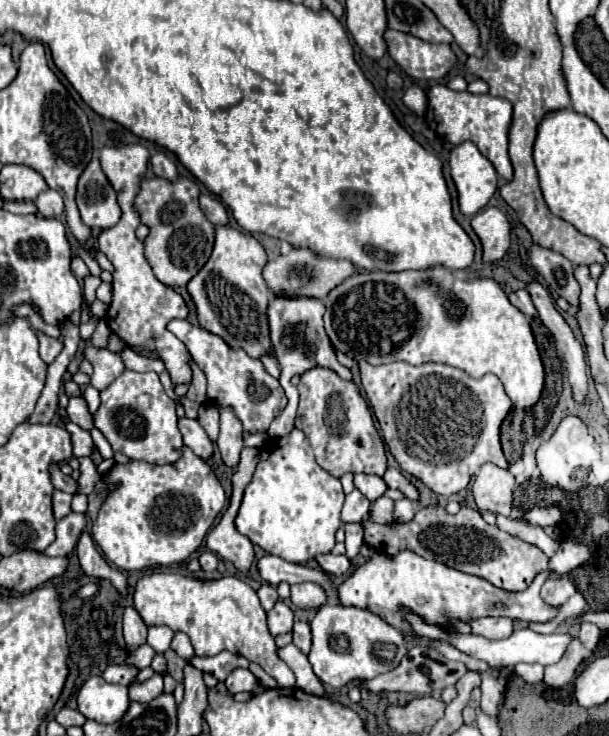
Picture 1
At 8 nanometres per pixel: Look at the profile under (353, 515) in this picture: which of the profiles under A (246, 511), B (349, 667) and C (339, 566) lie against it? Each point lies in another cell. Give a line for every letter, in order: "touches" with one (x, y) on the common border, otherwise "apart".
A: touches (341, 509)
B: apart
C: apart

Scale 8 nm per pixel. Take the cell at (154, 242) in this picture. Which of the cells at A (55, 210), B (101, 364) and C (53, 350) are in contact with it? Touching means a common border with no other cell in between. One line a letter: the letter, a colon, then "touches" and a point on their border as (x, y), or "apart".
A: apart
B: apart
C: apart

